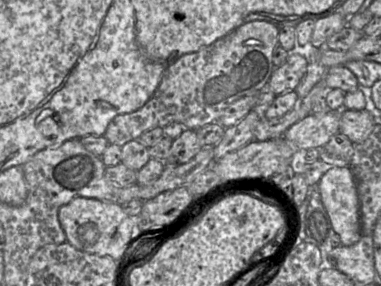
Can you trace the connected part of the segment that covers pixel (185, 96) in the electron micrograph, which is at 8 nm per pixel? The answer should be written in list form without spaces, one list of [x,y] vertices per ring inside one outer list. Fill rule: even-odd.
[[[254,20],[239,26],[198,51],[181,56],[166,69],[152,97],[141,108],[115,116],[103,136],[109,144],[122,146],[128,141],[138,139],[147,130],[164,128],[172,122],[178,122],[191,130],[217,122],[221,113],[233,102],[250,94],[259,94],[267,88],[275,69],[273,50],[279,45],[278,33],[279,29],[276,25],[264,20]]]

